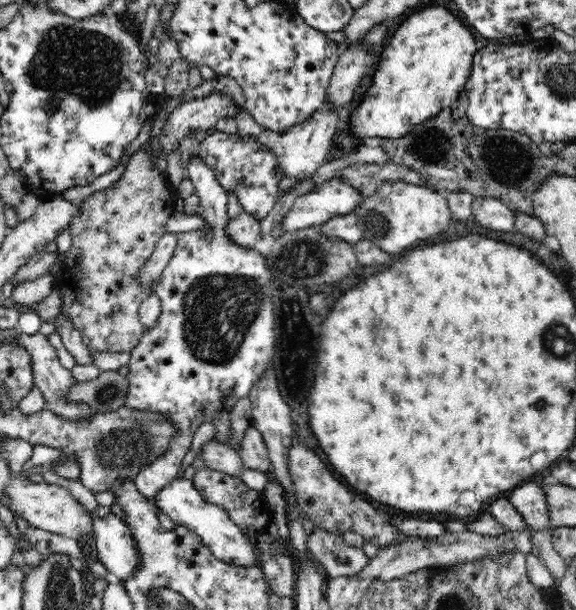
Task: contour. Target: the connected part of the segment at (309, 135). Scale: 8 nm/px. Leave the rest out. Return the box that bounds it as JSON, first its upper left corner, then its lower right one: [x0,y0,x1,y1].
[258,101,340,178]

